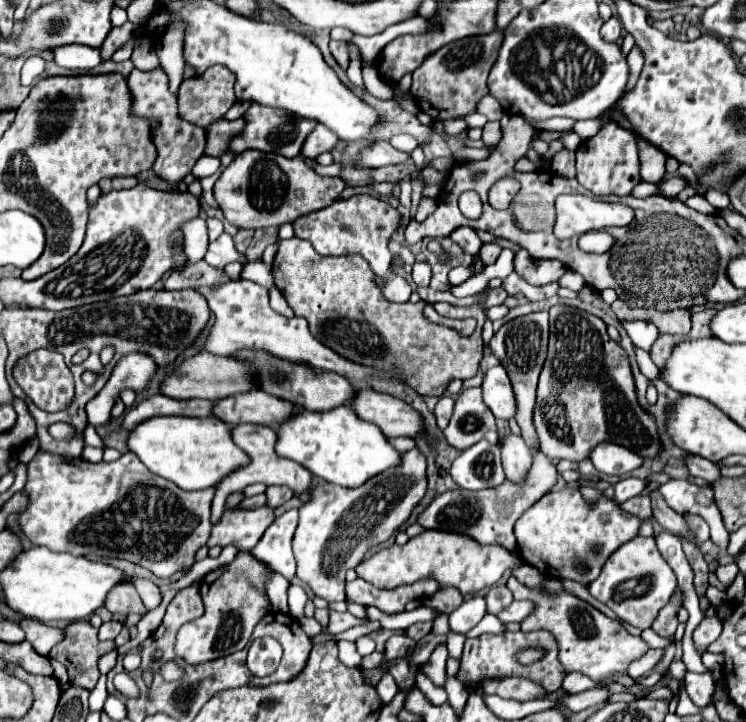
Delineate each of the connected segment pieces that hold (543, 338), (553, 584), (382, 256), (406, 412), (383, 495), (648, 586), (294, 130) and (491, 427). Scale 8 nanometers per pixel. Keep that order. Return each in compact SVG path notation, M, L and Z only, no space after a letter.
M532 312L526 316L518 316L518 318L506 322L490 340L492 354L502 362L502 366L506 368L510 382L514 386L514 394L516 394L515 420L521 428L523 439L533 454L541 449L533 424L533 413L537 406L538 376L540 376L542 364L546 360L546 346L548 346L548 312Z
M510 576L506 586L512 590L514 598L518 600L530 598L536 602L538 610L530 614L530 618L526 618L520 626L524 632L532 630L550 632L558 642L558 660L566 672L580 672L598 682L612 674L628 674L630 662L642 658L648 652L648 644L640 636L632 636L618 620L604 616L588 602L564 592L560 580L556 578L546 578L542 592L526 588L514 576Z
M358 194L346 200L336 200L328 208L310 212L302 218L298 218L294 226L294 234L298 238L308 240L314 250L320 256L348 256L348 254L360 254L368 260L374 274L384 277L386 284L382 289L385 298L390 302L408 302L412 288L410 284L398 274L390 271L392 254L388 250L390 236L398 230L402 222L402 216L396 208L392 208L386 200L374 198L370 194Z
M360 390L358 402L354 402L352 410L366 422L380 426L380 430L388 438L416 438L424 432L424 420L418 410L410 404L394 398L392 394L376 392L376 390Z
M410 450L402 454L402 466L398 466L398 470L378 474L378 478L372 478L366 486L314 486L310 500L300 506L300 524L292 540L298 566L296 576L310 586L316 596L328 602L346 600L346 570L356 568L372 546L396 534L412 508L422 500L426 484L426 458L420 450Z
M632 538L622 544L604 564L600 576L588 584L588 592L606 604L624 622L644 630L652 626L658 610L670 600L676 588L676 574L670 564L658 554L654 538Z
M252 104L250 110L244 114L246 128L230 140L230 152L244 152L244 150L262 150L262 152L276 152L286 158L294 158L300 154L304 140L316 128L316 122L306 122L304 118L294 118L294 114L282 114L282 110L274 110L262 104Z
M468 388L460 392L444 436L458 450L466 450L482 438L486 438L490 444L500 442L496 418L484 404L480 388Z

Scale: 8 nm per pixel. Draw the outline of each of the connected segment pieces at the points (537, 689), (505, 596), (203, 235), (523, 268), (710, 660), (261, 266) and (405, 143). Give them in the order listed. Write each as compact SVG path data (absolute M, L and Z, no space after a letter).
M502 678L498 682L486 682L484 692L498 694L500 698L514 698L514 700L532 700L546 694L542 686L524 678Z
M494 586L486 594L486 604L488 604L490 614L500 614L504 608L512 604L512 594L506 586Z
M196 218L186 222L184 226L184 250L188 254L188 262L198 262L204 258L206 250L208 250L208 226L206 220Z
M524 248L516 252L514 270L534 286L542 286L548 282L556 282L564 272L564 264L558 260L534 260Z
M704 652L702 654L702 662L708 670L722 670L724 666L724 654L712 654L712 652Z
M250 262L250 264L244 265L241 272L241 278L254 280L256 284L260 284L260 286L266 288L266 290L276 288L274 278L272 278L272 272L270 272L270 266L264 264L264 262Z
M400 134L400 136L394 136L394 138L390 140L390 144L392 144L394 148L402 150L402 152L412 152L414 148L418 148L418 140L416 140L414 136L410 136L410 134Z

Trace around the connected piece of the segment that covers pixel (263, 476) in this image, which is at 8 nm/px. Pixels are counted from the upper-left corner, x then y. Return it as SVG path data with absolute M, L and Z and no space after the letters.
M242 424L242 426L236 426L232 428L232 438L234 442L246 452L250 454L250 466L244 466L242 470L236 470L230 478L226 478L226 482L220 482L216 486L216 496L214 496L214 502L212 502L212 524L218 524L226 506L224 506L224 500L230 492L238 492L242 488L246 488L248 484L266 484L266 486L288 486L294 494L304 494L304 492L310 492L312 488L312 472L306 470L304 466L296 464L294 460L290 458L282 458L274 452L274 446L276 446L276 440L278 440L278 434L276 430L272 428L266 428L266 426L258 426L258 424Z

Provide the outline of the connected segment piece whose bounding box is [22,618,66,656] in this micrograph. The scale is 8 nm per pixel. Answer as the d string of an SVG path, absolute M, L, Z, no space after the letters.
M26 618L26 622L22 622L22 630L26 632L26 640L32 644L32 648L42 656L46 656L50 652L50 648L56 646L58 642L62 642L66 636L64 628L44 624L34 618Z

